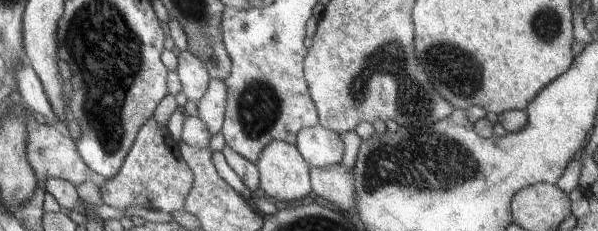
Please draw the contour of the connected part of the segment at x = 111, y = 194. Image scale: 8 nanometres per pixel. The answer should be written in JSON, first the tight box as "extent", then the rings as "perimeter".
{"extent":[99,117,193,211],"perimeter":[[[155,117],[148,119],[148,122],[138,131],[136,142],[125,158],[124,165],[114,175],[112,179],[105,179],[104,183],[99,184],[102,194],[102,203],[126,211],[130,207],[140,207],[144,209],[158,209],[159,211],[185,211],[186,198],[189,197],[190,190],[193,189],[193,173],[186,161],[180,154],[180,143],[172,138],[166,125],[159,124]]]}

